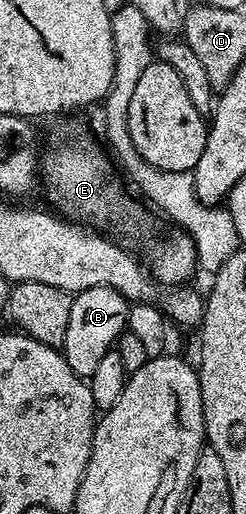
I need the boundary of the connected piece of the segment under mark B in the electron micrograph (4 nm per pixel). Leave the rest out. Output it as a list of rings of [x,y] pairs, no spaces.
[[[87,288],[73,295],[71,317],[67,319],[67,336],[59,349],[67,364],[71,364],[71,372],[75,372],[75,376],[86,380],[95,376],[103,356],[116,347],[118,336],[127,328],[130,305],[125,297],[115,292],[115,288]]]

